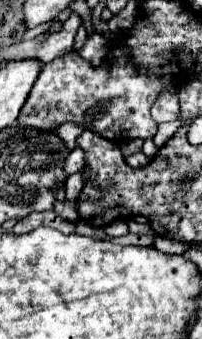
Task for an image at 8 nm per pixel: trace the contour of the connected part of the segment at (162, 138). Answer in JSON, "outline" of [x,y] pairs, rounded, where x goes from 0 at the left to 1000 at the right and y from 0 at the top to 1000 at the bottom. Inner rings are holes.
{"outline":[[[876,351],[876,357],[847,357],[847,363],[797,363],[777,398],[757,404],[767,428],[777,428],[777,434],[807,434],[807,422],[827,422],[827,410],[837,410],[876,381],[886,381],[876,369],[886,369],[886,351]]]}

